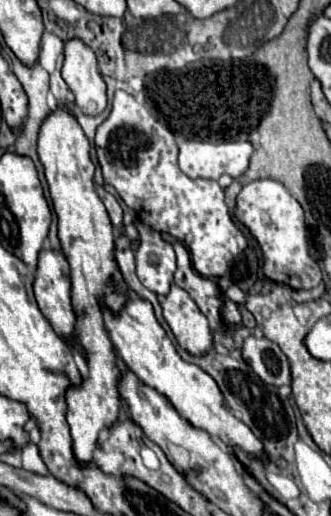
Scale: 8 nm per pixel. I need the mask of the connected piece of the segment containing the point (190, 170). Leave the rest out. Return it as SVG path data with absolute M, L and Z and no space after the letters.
M186 141L180 147L180 169L192 179L218 181L222 175L240 177L248 169L252 155L250 141L228 141L228 143L206 143Z

